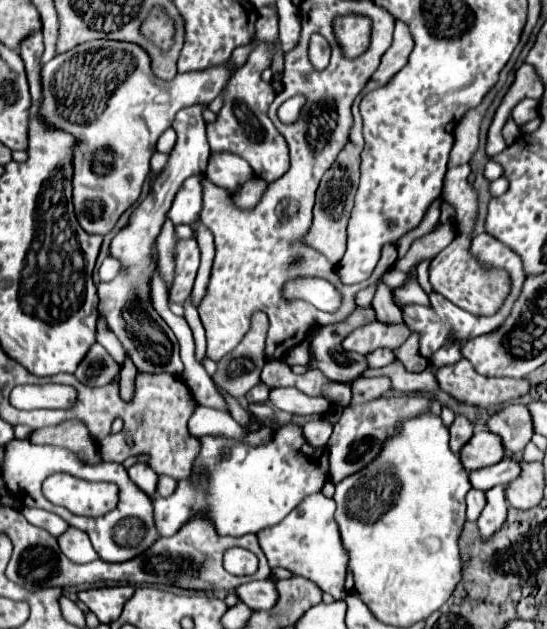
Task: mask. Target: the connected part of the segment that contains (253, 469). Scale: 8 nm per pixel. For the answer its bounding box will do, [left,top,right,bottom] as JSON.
[154,424,330,536]

